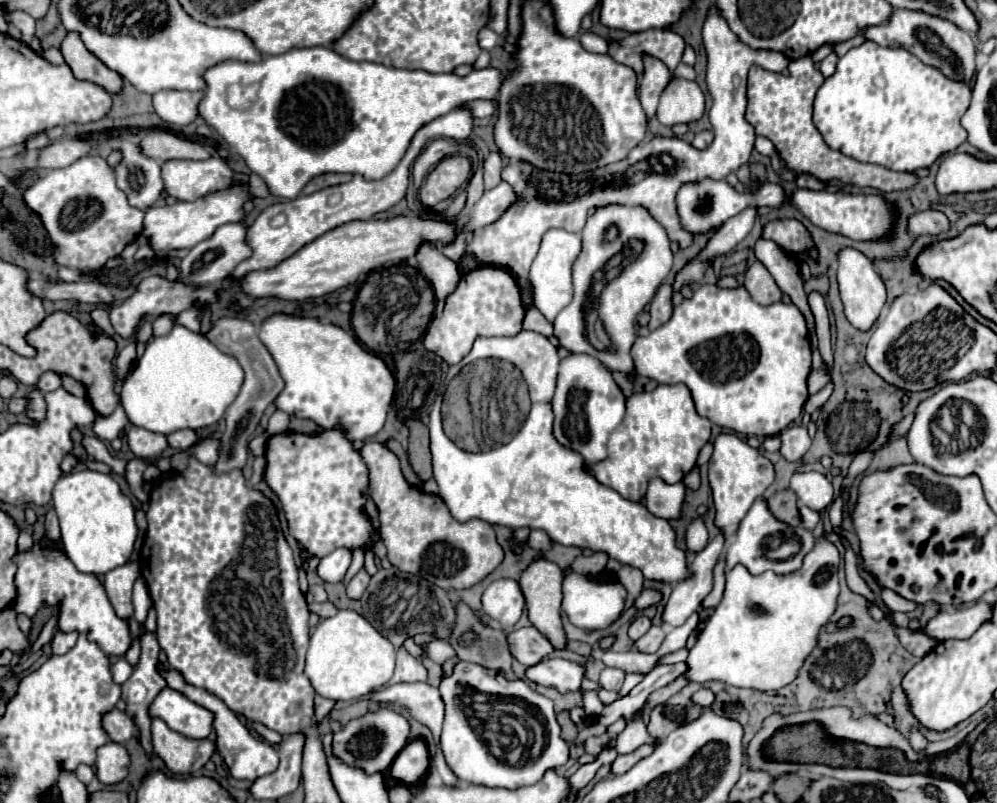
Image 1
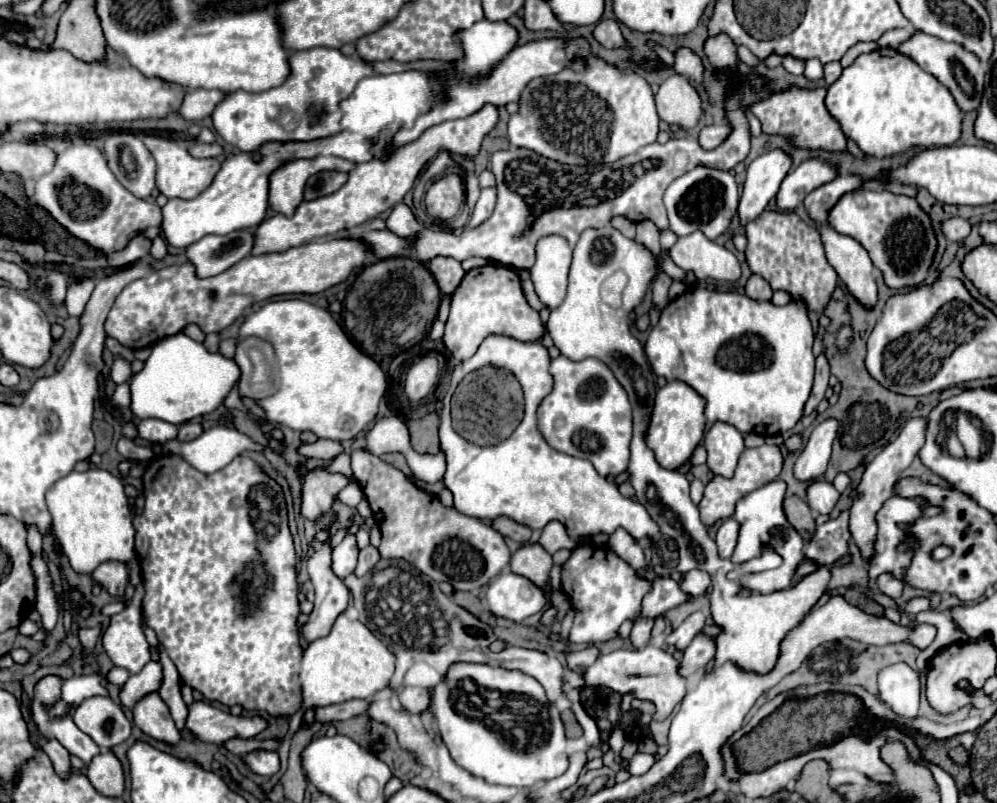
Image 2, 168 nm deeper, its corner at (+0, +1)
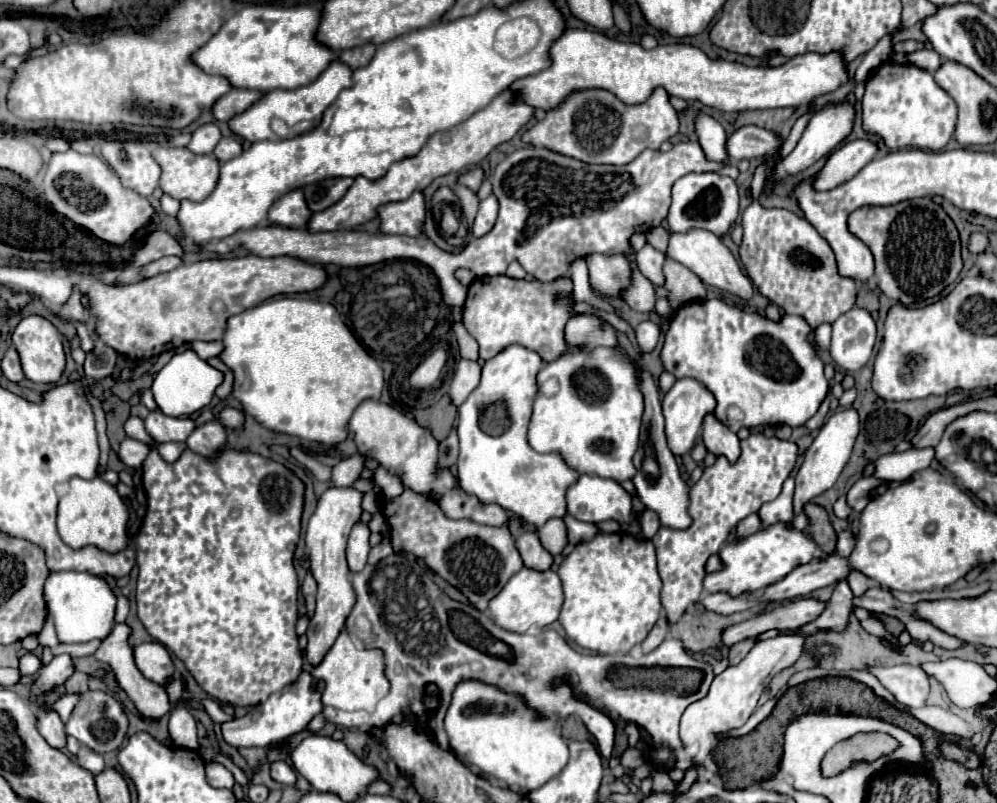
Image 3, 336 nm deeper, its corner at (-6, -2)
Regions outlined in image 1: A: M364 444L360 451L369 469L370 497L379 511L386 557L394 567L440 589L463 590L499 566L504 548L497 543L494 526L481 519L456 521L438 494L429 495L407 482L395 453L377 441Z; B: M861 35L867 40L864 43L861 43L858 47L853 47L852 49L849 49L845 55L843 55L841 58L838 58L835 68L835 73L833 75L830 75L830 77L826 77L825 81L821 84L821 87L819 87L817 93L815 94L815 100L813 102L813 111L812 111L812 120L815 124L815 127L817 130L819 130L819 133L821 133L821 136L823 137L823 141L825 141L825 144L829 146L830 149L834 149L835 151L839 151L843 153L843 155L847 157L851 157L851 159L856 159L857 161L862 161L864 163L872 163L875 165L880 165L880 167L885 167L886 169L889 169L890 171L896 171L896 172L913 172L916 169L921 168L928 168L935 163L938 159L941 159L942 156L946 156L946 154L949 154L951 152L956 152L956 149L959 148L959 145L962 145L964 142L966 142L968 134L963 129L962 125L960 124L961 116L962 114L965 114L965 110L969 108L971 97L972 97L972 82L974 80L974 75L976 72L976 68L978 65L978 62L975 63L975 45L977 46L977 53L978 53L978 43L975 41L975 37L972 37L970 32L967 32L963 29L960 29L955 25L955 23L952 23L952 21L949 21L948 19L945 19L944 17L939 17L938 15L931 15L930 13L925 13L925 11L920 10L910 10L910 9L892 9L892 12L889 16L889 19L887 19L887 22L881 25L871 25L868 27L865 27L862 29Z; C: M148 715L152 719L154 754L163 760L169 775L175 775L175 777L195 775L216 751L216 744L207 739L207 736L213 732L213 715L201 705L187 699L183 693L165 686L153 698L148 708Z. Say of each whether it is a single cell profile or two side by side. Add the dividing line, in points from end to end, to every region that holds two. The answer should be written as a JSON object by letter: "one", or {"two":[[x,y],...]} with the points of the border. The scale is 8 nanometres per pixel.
{"A":"one","B":{"two":[[867,40],[883,46],[906,48],[950,78],[970,83]]},"C":{"two":[[152,720],[160,718],[171,729],[190,738],[206,738]]}}

